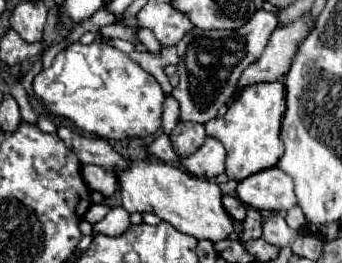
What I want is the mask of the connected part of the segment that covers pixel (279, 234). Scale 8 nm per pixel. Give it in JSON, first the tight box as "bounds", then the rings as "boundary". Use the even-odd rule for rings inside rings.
{"bounds":[262,213,298,247],"boundary":[[[274,213],[274,215],[266,217],[262,237],[276,247],[286,247],[286,245],[294,243],[294,239],[298,237],[298,231],[288,227],[288,223],[284,221],[284,217],[280,213]]]}

